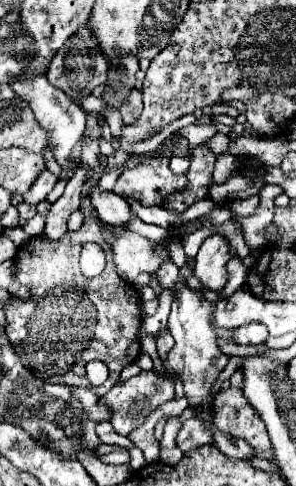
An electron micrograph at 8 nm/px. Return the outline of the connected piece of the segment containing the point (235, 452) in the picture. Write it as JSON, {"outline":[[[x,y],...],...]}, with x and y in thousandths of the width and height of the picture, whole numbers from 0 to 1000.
{"outline":[[[723,895],[723,916],[770,940],[784,944],[838,944],[858,936],[851,920],[818,907],[818,903],[791,903],[777,895]]]}

